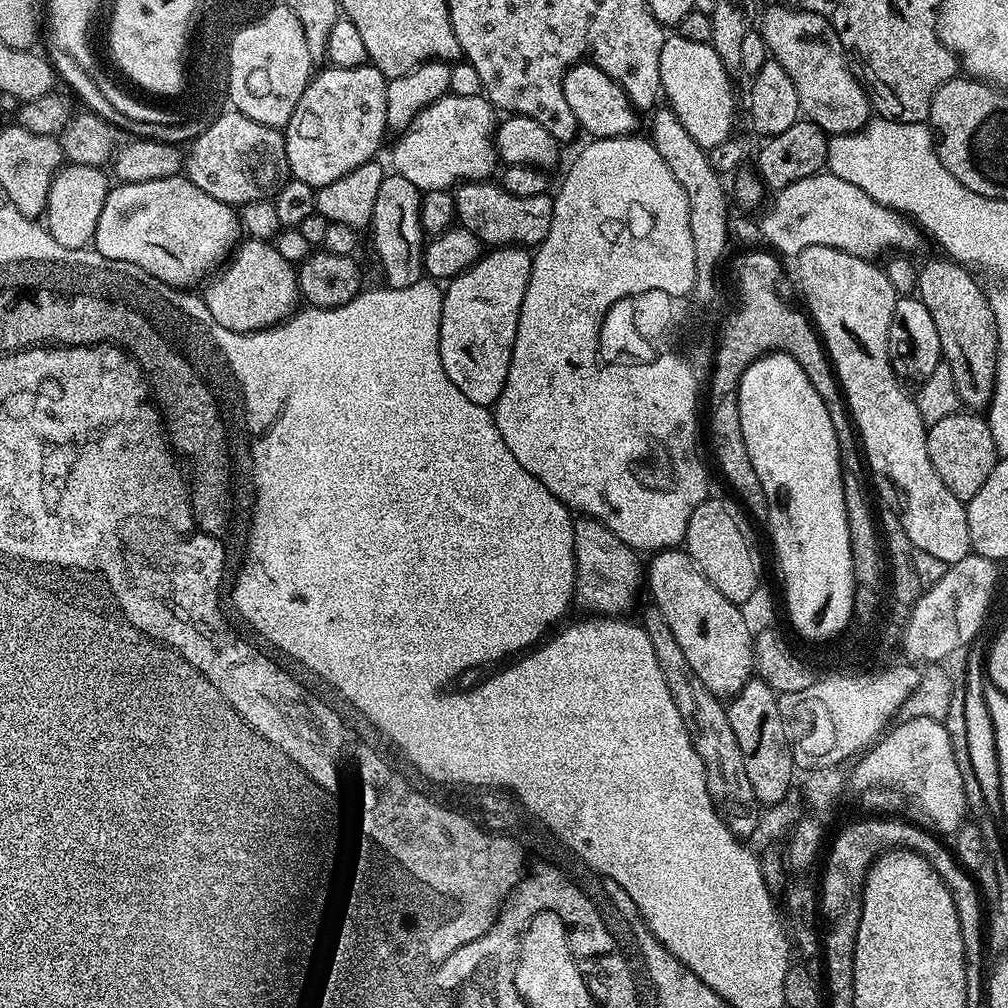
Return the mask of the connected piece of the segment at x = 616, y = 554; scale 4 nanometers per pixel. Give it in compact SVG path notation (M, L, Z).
M581 515L574 523L574 544L576 546L576 595L575 599L592 608L597 608L600 614L628 614L632 603L636 600L640 588L642 592L642 560L637 549L630 547L614 530L610 530L600 520L592 516Z

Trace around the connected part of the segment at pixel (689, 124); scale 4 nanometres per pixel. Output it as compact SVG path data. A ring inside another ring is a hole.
M675 34L665 35L662 42L662 58L658 58L660 90L667 107L686 126L686 130L698 142L698 146L716 148L718 142L726 142L736 124L736 92L732 89L730 70L718 58L711 43L690 42Z

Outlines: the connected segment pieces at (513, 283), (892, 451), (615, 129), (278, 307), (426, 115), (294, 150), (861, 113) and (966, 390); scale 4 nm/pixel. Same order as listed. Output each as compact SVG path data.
M496 246L485 251L465 272L460 272L447 281L443 289L442 322L440 323L440 353L442 366L470 398L470 402L485 406L495 405L502 394L502 386L506 386L506 378L512 361L514 338L518 334L518 314L522 310L522 298L526 298L526 286L530 282L533 253L524 246Z
M806 246L806 250L795 257L794 264L796 276L800 279L800 292L808 303L810 319L827 349L828 359L851 415L851 422L858 433L866 468L868 464L869 470L886 487L893 488L900 495L898 518L902 522L904 536L909 545L917 552L934 554L934 558L938 558L946 566L962 562L962 558L972 552L965 501L957 498L946 486L946 482L938 478L938 470L934 470L934 462L930 462L928 453L928 428L922 414L918 414L915 399L900 385L900 380L892 369L894 356L888 346L888 335L898 293L894 286L890 286L890 278L886 278L879 263L843 252L834 246Z
M581 62L573 65L571 69L561 78L562 94L566 96L566 103L574 114L577 125L581 129L584 128L592 138L605 140L606 138L614 138L615 136L630 136L637 131L636 116L637 109L633 108L630 98L622 90L622 86L601 70L597 64L591 62Z
M241 239L224 270L213 284L203 285L202 299L210 314L214 314L216 321L222 322L228 330L257 332L263 328L275 328L297 311L296 300L301 299L298 272L289 260L278 254L275 243Z
M453 94L438 98L428 108L420 113L403 129L392 148L392 164L395 175L404 176L421 193L430 190L455 189L458 182L465 180L488 180L491 172L497 171L498 157L496 154L496 125L498 123L497 109L483 95L474 97L460 97Z
M371 63L349 68L321 67L309 80L302 98L298 98L298 106L294 106L288 127L283 129L289 173L317 189L336 182L358 166L375 161L376 151L384 140L384 132L389 131L386 118L387 89L388 80Z
M768 8L759 13L758 31L766 42L771 59L777 60L790 74L790 82L794 82L794 90L798 90L801 113L812 123L818 125L825 134L841 136L847 132L857 132L870 119L868 94L848 66L844 56L842 42L838 42L838 34L832 28L831 19L827 15L819 16L816 12L803 12L796 8Z
M951 258L943 259L928 260L919 265L918 298L924 303L926 310L930 310L930 318L934 318L934 326L940 339L940 355L943 363L950 366L950 374L954 374L954 386L960 395L961 405L968 410L984 410L992 402L992 391L996 385L996 360L1000 357L994 310L990 310L988 292L980 289L980 284L971 276L971 271Z

